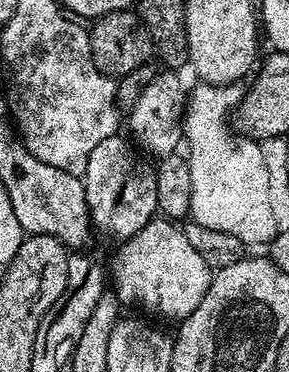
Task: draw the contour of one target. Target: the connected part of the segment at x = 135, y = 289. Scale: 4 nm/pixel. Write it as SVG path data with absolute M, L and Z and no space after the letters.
M154 219L147 223L134 237L120 242L121 250L113 257L113 285L112 292L116 293L122 306L138 305L149 313L158 313L161 317L170 317L173 323L184 321L203 299L209 286L211 270L209 264L191 247L184 228L178 227L169 219Z

